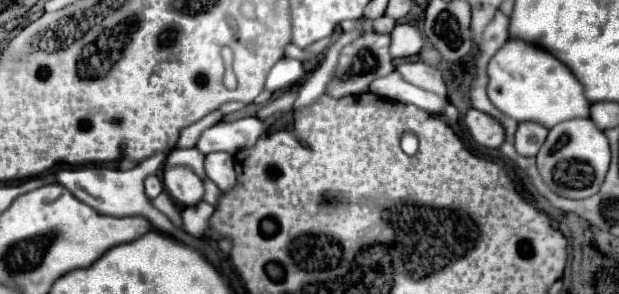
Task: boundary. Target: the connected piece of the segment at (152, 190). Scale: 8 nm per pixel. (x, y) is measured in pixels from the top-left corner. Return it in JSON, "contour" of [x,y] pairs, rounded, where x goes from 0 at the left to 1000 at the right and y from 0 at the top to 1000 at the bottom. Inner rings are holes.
{"contour":[[[241,595],[241,602],[234,609],[234,663],[237,663],[241,677],[250,677],[260,650],[263,650],[260,609],[257,609],[254,595]]]}

